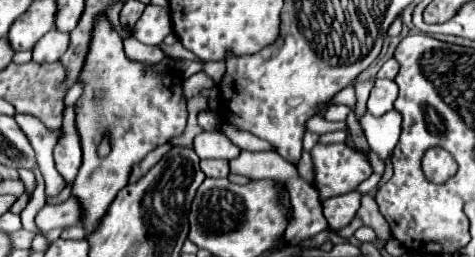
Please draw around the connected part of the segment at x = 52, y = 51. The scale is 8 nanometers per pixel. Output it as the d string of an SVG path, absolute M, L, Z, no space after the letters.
M57 29L45 33L45 37L39 39L39 43L33 49L33 61L35 63L55 63L61 59L61 55L69 47L69 33L61 33Z

